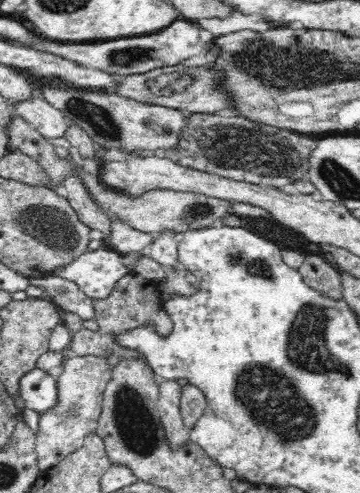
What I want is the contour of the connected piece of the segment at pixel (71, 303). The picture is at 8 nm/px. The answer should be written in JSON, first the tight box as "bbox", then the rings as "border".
{"bbox":[31,275,96,322],"border":[[[52,275],[31,278],[32,285],[45,287],[45,295],[61,310],[76,313],[83,322],[96,321],[95,299],[80,289],[79,285]]]}

